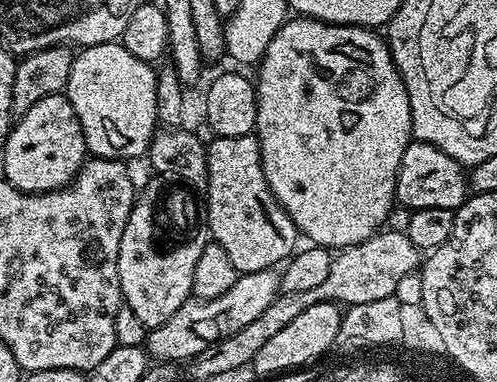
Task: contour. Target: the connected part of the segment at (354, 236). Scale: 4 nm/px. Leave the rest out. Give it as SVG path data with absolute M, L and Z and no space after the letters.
M307 16L288 19L287 23L275 31L275 36L267 43L263 59L257 64L259 80L255 84L257 98L257 122L253 135L259 139L259 153L265 174L265 182L275 196L275 201L287 211L304 237L308 236L312 245L319 245L328 250L342 250L365 242L370 236L384 227L391 204L396 203L395 179L401 158L413 137L411 134L411 111L409 96L405 90L403 76L391 57L390 47L378 31L370 28L358 28L348 24L330 24L320 20L310 20Z

